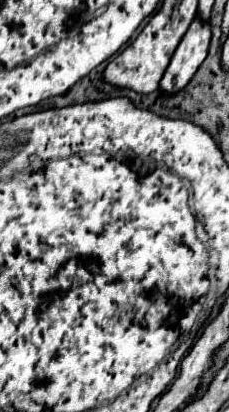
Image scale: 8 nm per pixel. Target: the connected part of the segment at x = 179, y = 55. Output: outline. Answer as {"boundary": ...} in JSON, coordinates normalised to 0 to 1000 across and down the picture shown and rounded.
{"boundary":[[[852,39],[852,49],[834,53],[825,73],[799,87],[799,97],[782,102],[773,121],[755,126],[747,155],[729,160],[721,184],[712,184],[703,204],[694,204],[694,214],[721,228],[782,223],[843,189],[860,165],[904,141],[913,102],[921,102],[921,63],[913,63],[913,53],[895,53],[869,39]]]}

